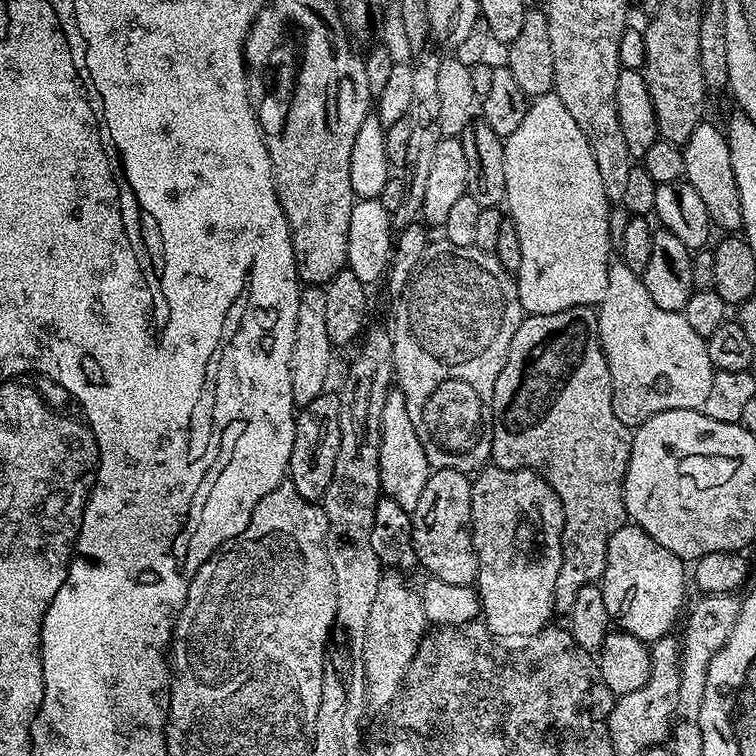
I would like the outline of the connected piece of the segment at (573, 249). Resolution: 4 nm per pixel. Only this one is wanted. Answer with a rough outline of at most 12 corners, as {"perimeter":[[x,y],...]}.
{"perimeter":[[555,91],[504,140],[525,313],[599,306],[614,252]]}

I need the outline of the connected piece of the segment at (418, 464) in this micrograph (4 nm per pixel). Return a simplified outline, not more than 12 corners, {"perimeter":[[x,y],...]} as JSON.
{"perimeter":[[389,392],[382,406],[380,491],[413,512],[430,475],[426,450]]}

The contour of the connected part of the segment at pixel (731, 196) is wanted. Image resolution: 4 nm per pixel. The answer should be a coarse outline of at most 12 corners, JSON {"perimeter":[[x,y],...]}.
{"perimeter":[[702,122],[684,179],[717,229],[744,227],[727,135]]}

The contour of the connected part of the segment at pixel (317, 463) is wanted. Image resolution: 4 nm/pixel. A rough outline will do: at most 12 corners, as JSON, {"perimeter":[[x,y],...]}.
{"perimeter":[[322,394],[296,418],[287,479],[319,501],[342,438],[339,395]]}

